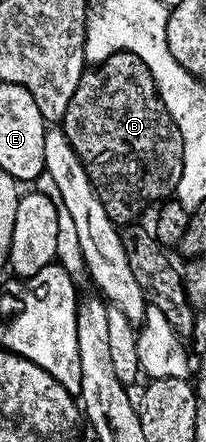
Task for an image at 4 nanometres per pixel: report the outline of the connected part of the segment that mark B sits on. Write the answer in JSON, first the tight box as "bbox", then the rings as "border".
{"bbox":[62,51,184,224],"border":[[[119,51],[85,70],[62,126],[113,223],[135,224],[143,205],[159,204],[175,192],[184,168],[182,133],[160,100],[150,69],[134,53]]]}

